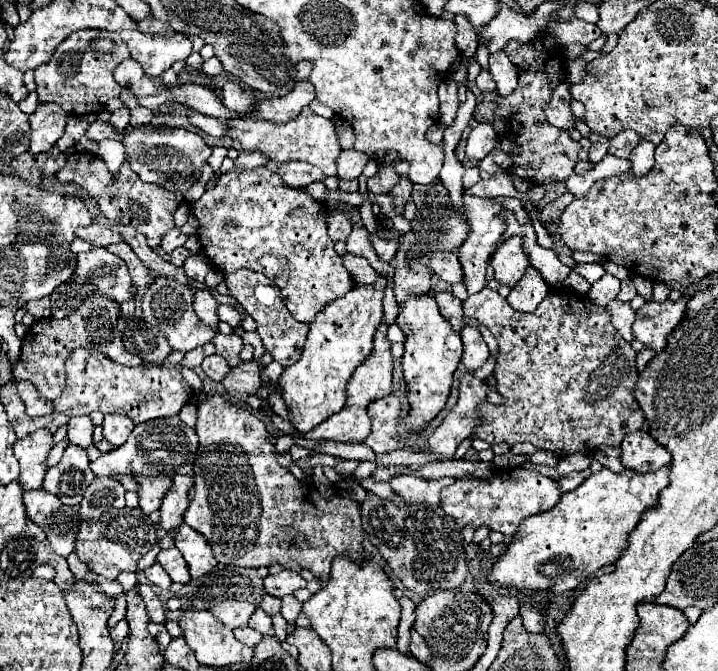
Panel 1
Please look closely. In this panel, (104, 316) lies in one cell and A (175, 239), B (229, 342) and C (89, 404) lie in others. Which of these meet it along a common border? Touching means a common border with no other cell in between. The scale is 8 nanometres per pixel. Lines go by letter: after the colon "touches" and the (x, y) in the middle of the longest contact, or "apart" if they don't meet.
A: apart
B: apart
C: touches (96, 351)

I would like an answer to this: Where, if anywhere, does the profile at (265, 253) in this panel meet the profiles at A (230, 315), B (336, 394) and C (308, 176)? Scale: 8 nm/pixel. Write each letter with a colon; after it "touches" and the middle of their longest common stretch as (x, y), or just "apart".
A: apart
B: touches (329, 301)
C: touches (288, 184)

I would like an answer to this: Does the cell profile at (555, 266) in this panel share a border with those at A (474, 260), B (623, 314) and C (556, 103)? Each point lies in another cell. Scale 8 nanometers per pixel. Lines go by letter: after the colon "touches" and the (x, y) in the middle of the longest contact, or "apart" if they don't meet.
A: touches (505, 224)
B: apart
C: apart

